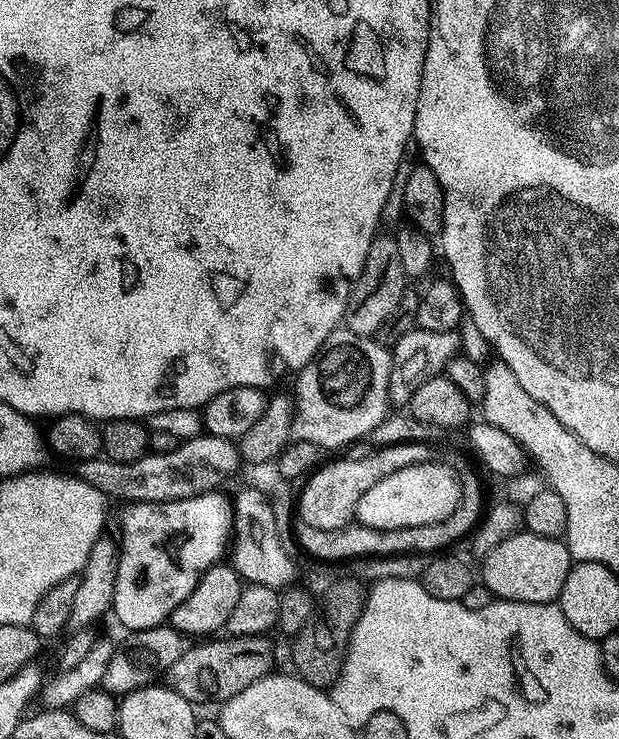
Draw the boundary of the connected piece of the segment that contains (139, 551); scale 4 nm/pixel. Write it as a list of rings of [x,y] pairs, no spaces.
[[[223,491],[161,504],[128,502],[120,512],[118,578],[114,582],[112,612],[129,633],[157,628],[186,600],[186,594],[213,564],[225,555],[230,542],[232,506]]]

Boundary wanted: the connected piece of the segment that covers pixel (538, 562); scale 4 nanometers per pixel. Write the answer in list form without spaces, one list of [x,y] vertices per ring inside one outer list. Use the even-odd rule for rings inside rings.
[[[521,530],[506,538],[506,542],[498,542],[498,546],[483,557],[482,583],[492,591],[493,597],[502,600],[551,604],[559,601],[562,582],[566,582],[566,574],[573,563],[563,539],[542,538],[533,532]]]

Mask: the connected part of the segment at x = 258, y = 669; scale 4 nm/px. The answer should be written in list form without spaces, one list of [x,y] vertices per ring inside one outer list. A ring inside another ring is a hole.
[[[228,636],[224,640],[216,639],[220,638],[193,643],[192,648],[186,650],[166,674],[167,687],[182,694],[182,698],[186,698],[193,706],[219,705],[234,698],[234,694],[242,694],[246,686],[254,686],[254,682],[269,675],[273,669],[272,648],[264,636]]]

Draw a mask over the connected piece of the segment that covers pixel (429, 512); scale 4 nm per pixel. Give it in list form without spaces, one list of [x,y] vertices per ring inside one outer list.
[[[429,462],[427,464],[411,464],[402,470],[394,470],[390,478],[374,480],[370,490],[358,498],[358,506],[354,517],[355,523],[362,524],[366,528],[378,530],[398,530],[399,528],[413,528],[414,526],[426,526],[430,522],[442,522],[454,514],[456,507],[460,505],[460,477],[444,462]]]

